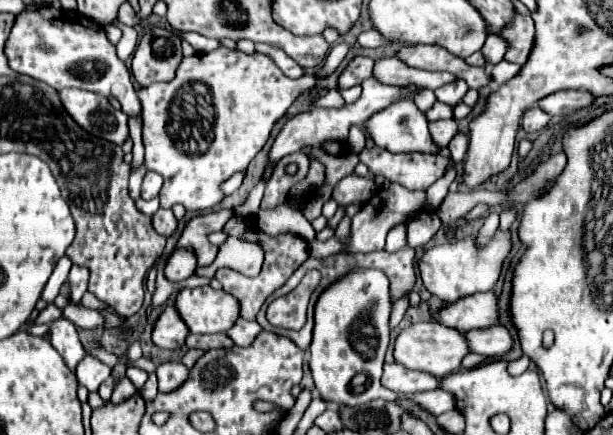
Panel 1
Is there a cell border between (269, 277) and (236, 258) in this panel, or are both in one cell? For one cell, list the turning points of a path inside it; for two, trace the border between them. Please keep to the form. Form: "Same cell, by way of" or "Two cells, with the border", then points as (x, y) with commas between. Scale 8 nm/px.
Two cells, with the border (215, 278), (216, 272), (223, 267), (230, 267), (252, 278), (261, 272), (265, 260), (262, 244), (258, 240), (244, 240), (243, 238)

